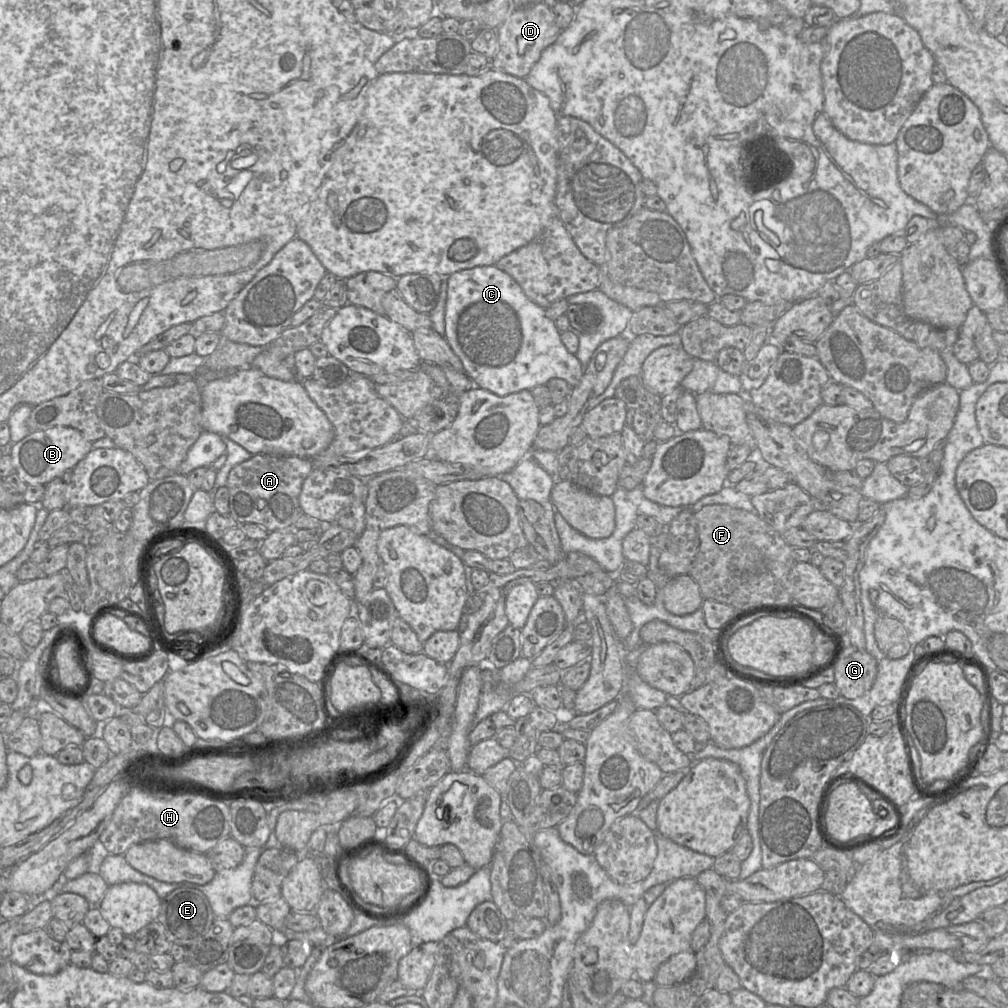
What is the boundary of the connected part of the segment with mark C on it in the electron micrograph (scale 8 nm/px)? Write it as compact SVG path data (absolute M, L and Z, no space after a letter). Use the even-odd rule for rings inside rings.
M495 265L477 266L455 272L447 277L447 300L445 308L445 339L453 352L460 358L464 372L474 381L475 387L481 387L499 396L506 396L522 390L531 390L539 385L546 385L552 378L564 379L572 388L583 376L584 368L575 354L570 353L560 338L555 321L549 319L545 309L532 302L523 292L520 285L505 271Z

